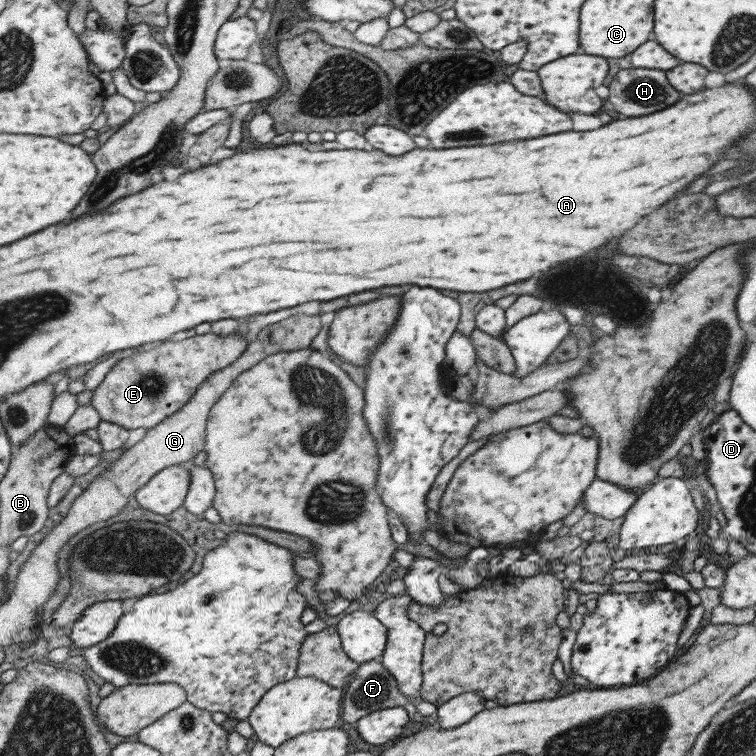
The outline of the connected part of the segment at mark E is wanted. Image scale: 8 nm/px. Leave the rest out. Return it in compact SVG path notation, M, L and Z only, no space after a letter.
M236 332L229 336L217 336L217 334L201 334L193 338L185 338L179 342L159 342L150 344L142 350L135 350L131 356L119 359L106 373L101 383L92 391L90 405L97 411L101 421L121 425L127 430L134 428L153 428L187 402L196 388L216 370L229 366L243 353L246 343L243 337Z

